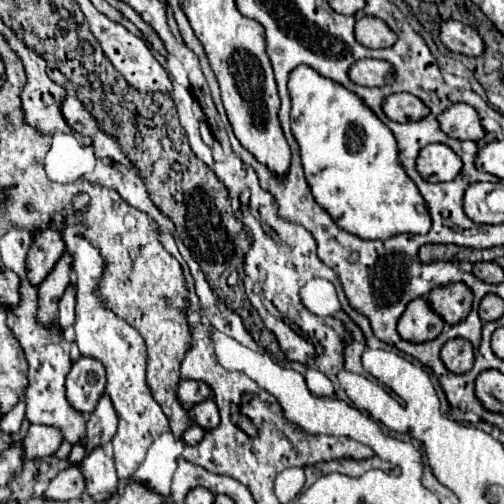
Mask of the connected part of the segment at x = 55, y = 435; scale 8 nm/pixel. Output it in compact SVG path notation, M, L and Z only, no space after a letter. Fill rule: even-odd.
M33 424L23 440L23 460L29 462L51 456L61 446L61 442L61 432L57 432L57 428Z

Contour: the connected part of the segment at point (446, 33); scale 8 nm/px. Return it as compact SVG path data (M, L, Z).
M445 20L439 26L439 38L451 52L465 54L465 56L479 56L483 52L481 36L463 22Z

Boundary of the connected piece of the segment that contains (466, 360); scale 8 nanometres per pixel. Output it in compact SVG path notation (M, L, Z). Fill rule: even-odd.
M463 338L449 340L441 348L441 360L445 368L453 374L465 374L473 368L473 346Z

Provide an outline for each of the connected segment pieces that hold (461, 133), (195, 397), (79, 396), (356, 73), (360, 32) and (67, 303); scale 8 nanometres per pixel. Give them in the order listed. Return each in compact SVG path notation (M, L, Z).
M453 104L437 116L439 128L457 140L479 140L485 136L485 130L479 122L477 112L467 104Z
M181 380L177 386L177 398L185 410L189 410L193 404L199 404L209 398L209 388L205 384L195 380Z
M85 356L79 358L71 366L71 372L67 374L65 388L67 388L67 400L75 410L83 414L93 412L105 390L103 364L99 360Z
M357 60L347 74L359 86L385 86L393 82L393 68L383 60Z
M363 16L357 20L355 38L367 48L387 48L397 42L397 34L375 16Z
M65 290L61 302L59 302L59 316L57 316L57 326L59 330L65 330L73 326L75 322L75 290Z

